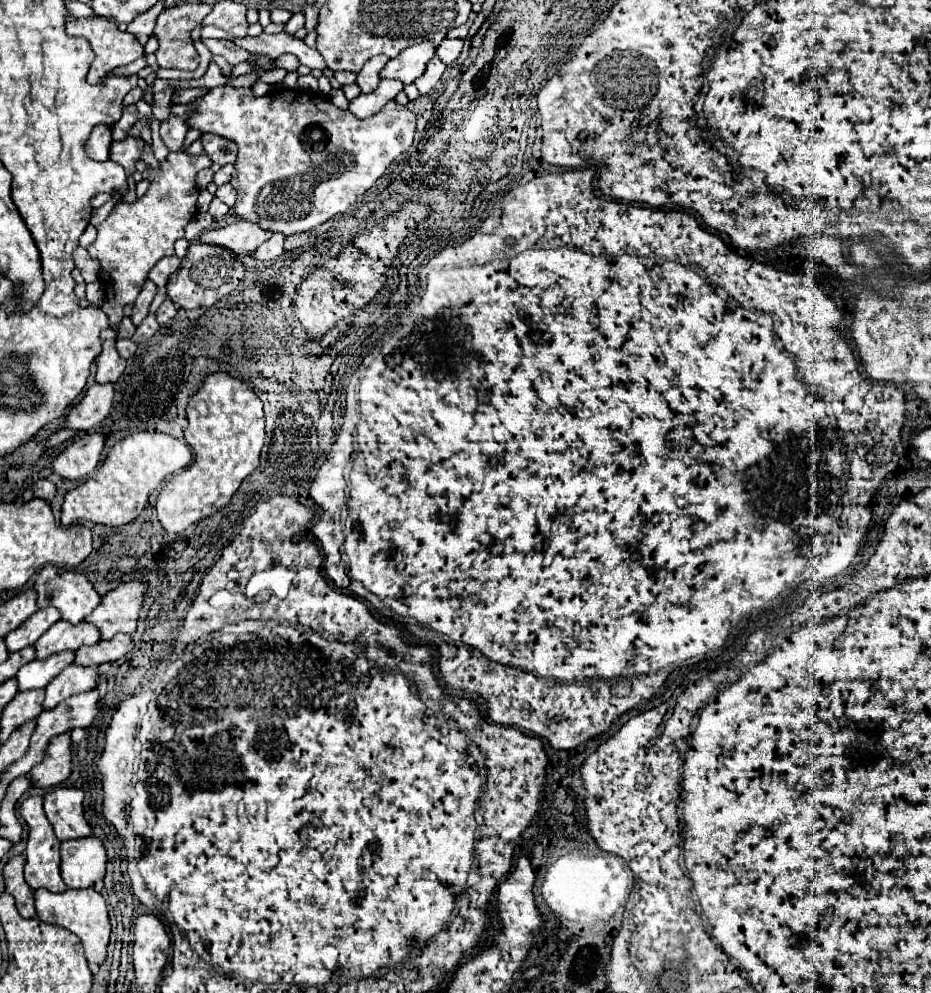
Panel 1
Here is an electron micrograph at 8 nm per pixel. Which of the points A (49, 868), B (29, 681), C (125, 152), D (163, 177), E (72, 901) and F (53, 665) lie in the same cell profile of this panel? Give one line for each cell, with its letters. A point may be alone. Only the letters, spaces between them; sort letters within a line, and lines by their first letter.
A
B F
C
D
E

